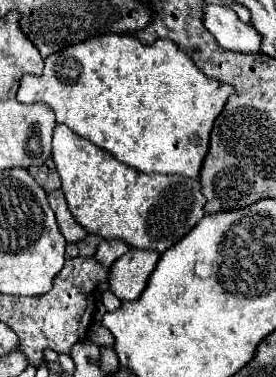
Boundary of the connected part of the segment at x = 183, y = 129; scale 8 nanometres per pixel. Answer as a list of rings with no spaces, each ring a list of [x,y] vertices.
[[[109,33],[49,55],[41,75],[27,73],[21,77],[17,99],[21,103],[47,103],[55,111],[57,123],[65,123],[75,133],[109,151],[125,165],[131,165],[143,173],[179,173],[195,179],[209,147],[213,121],[225,107],[231,93],[235,93],[231,85],[205,77],[191,57],[169,39],[157,39],[147,45],[129,33]]]

